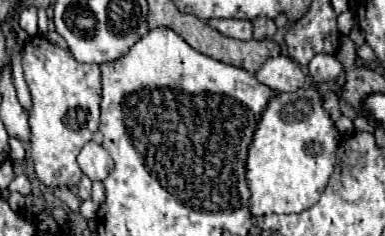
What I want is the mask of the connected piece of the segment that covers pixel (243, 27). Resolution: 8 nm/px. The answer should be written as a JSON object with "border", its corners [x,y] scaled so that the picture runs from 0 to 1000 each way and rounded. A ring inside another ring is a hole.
{"border":[[[553,76],[532,85],[548,119],[569,127],[584,153],[616,161],[616,169],[652,169],[657,161],[657,102],[647,85],[579,85],[579,76]]]}

